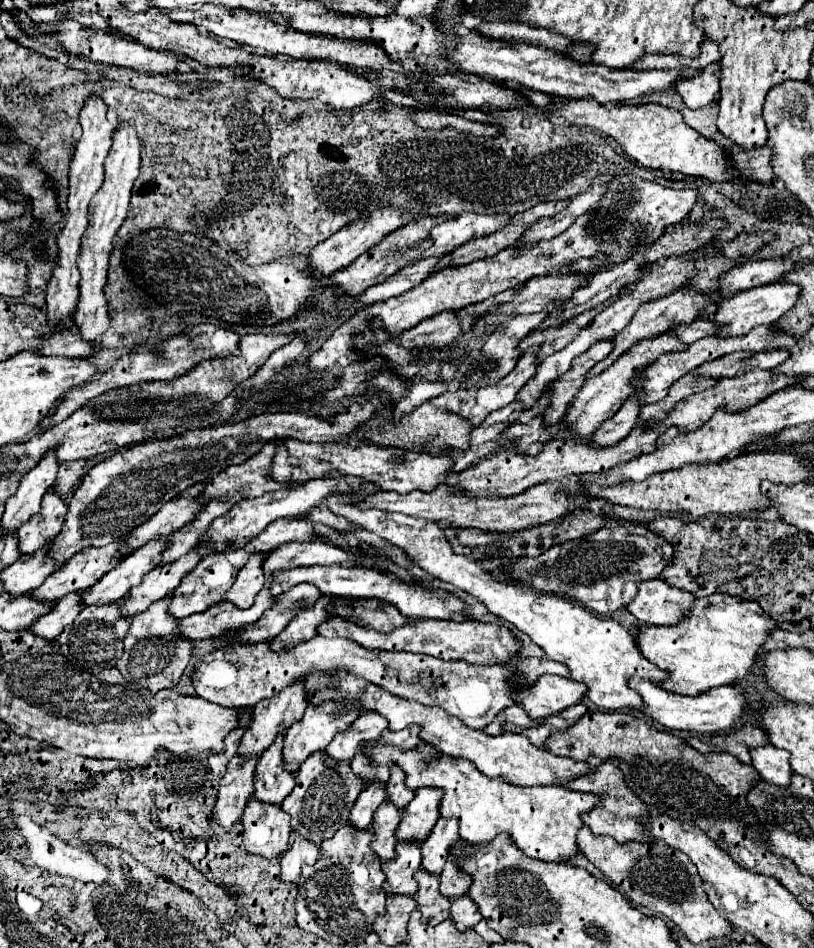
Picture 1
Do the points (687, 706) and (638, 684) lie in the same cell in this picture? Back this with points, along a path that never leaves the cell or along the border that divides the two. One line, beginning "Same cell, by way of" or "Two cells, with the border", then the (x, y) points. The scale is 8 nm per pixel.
Same cell, by way of (663, 700)

